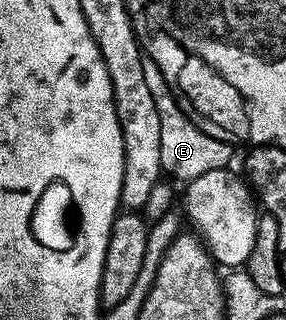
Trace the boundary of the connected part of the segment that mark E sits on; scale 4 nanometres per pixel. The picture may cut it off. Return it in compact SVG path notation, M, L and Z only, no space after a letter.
M148 56L144 57L143 74L147 88L150 89L151 96L155 99L155 106L158 109L160 166L162 171L176 181L188 182L195 176L201 176L206 172L226 169L233 158L234 147L230 143L215 140L209 136L185 110L185 113L183 112L157 62L151 61Z

